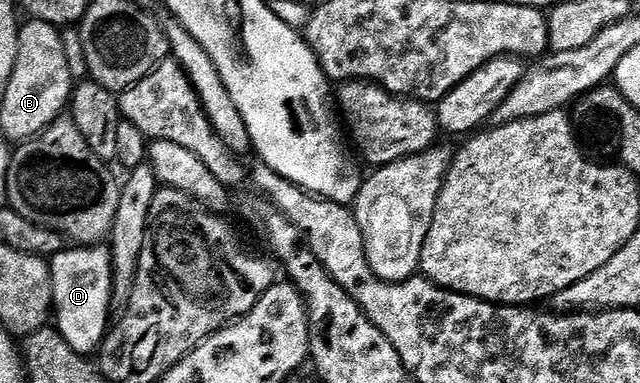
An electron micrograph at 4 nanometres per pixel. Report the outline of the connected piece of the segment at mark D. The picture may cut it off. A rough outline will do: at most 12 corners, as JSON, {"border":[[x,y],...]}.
{"border":[[111,251],[51,257],[56,331],[99,353],[114,309]]}

